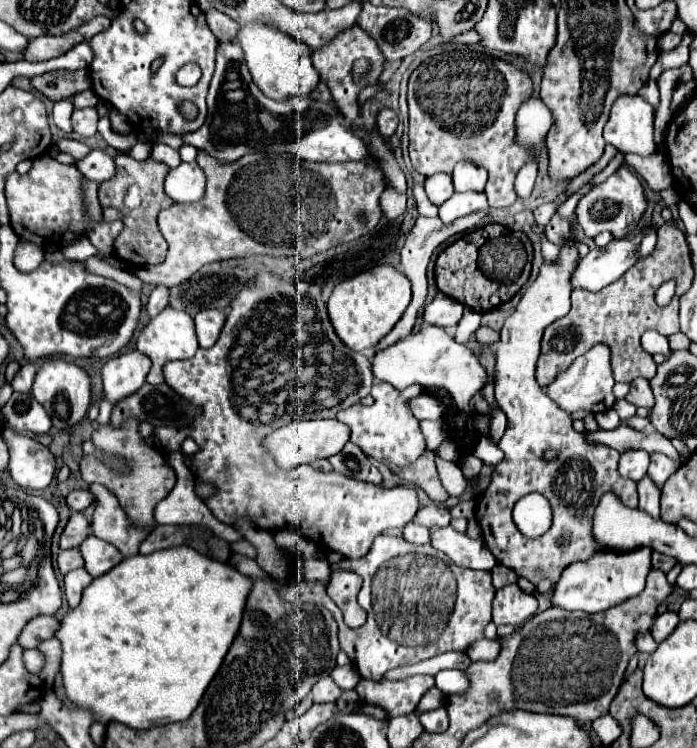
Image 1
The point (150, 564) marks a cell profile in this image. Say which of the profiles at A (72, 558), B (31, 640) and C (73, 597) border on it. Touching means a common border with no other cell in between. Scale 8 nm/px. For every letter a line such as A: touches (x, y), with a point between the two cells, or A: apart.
A: apart
B: touches (57, 629)
C: touches (82, 593)

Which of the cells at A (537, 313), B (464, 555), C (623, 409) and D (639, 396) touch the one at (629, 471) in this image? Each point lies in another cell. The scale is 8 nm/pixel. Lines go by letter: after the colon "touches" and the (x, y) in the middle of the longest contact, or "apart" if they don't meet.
A: touches (619, 472)
B: apart
C: apart
D: apart

